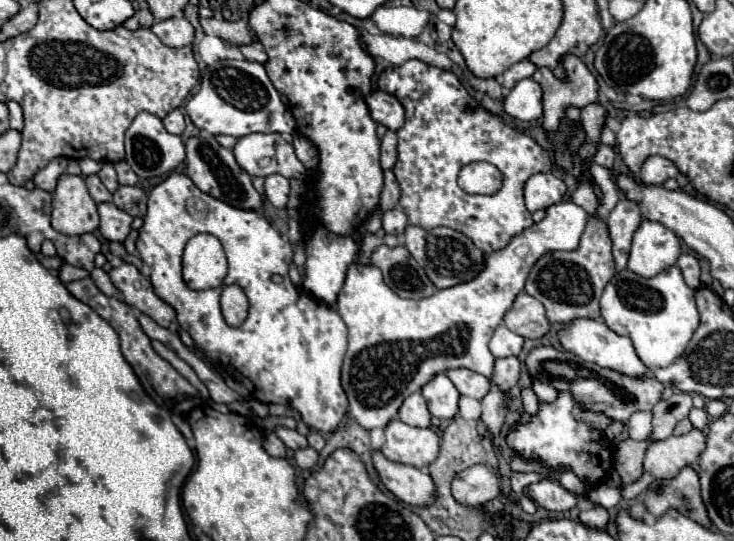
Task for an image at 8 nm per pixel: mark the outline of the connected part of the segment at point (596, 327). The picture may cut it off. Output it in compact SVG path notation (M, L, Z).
M573 319L571 323L563 325L563 329L557 333L557 339L561 343L561 347L569 353L577 353L581 359L597 363L601 367L631 375L631 377L639 377L639 375L647 375L647 367L641 363L641 359L635 353L635 347L631 343L629 337L617 335L615 331L611 331L605 323L597 321L597 319Z

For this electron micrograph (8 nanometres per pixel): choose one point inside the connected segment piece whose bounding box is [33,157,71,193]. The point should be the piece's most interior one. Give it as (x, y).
(45, 179)

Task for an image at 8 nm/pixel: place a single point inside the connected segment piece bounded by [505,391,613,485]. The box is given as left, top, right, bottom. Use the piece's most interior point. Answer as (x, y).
(563, 434)

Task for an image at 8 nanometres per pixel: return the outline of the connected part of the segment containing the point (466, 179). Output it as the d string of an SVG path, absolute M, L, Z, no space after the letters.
M485 161L469 163L459 171L459 185L467 193L491 195L499 189L499 183L501 183L501 171Z

